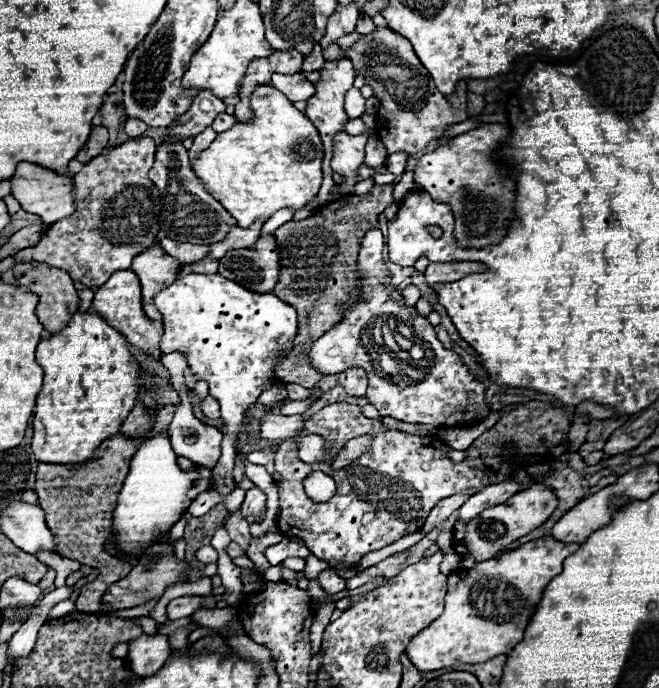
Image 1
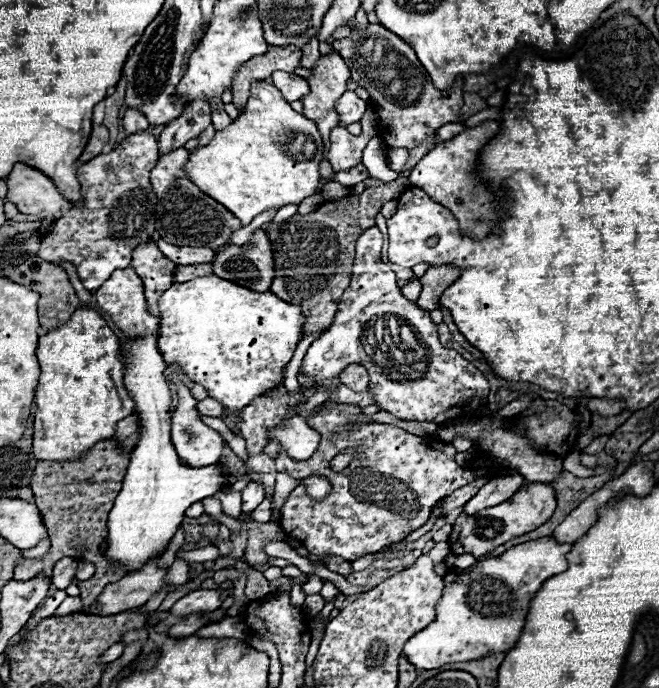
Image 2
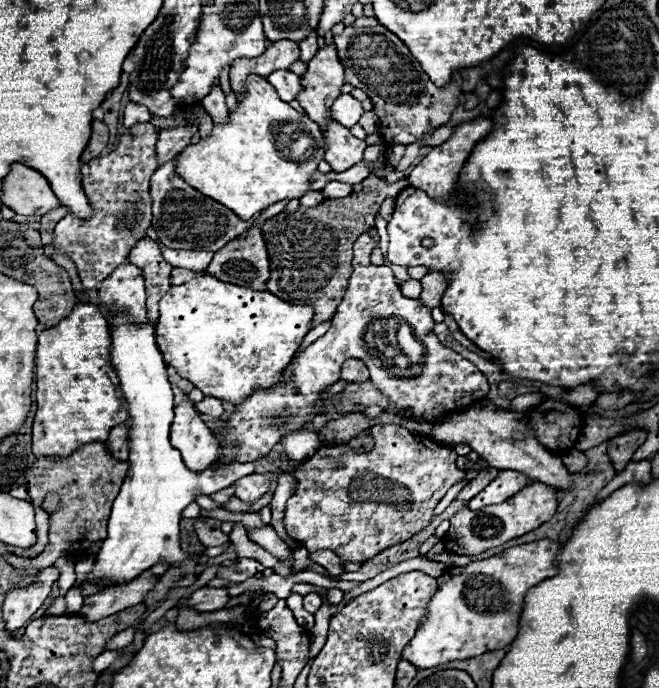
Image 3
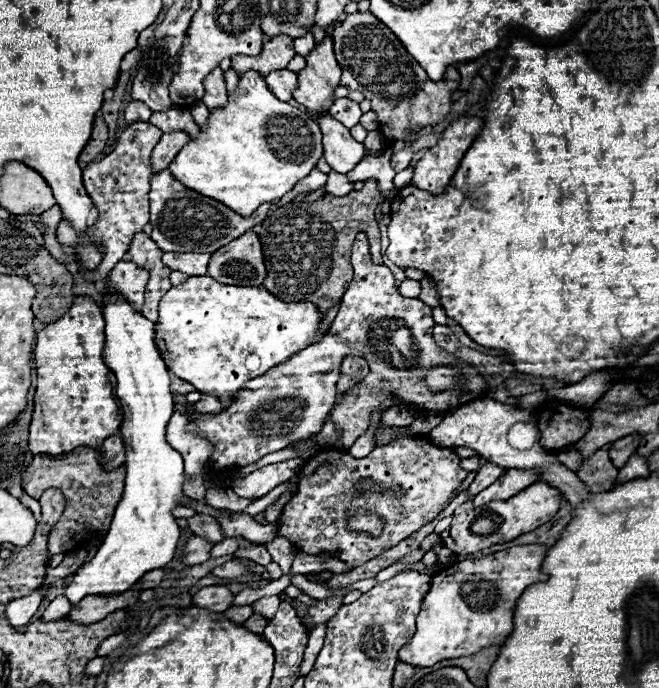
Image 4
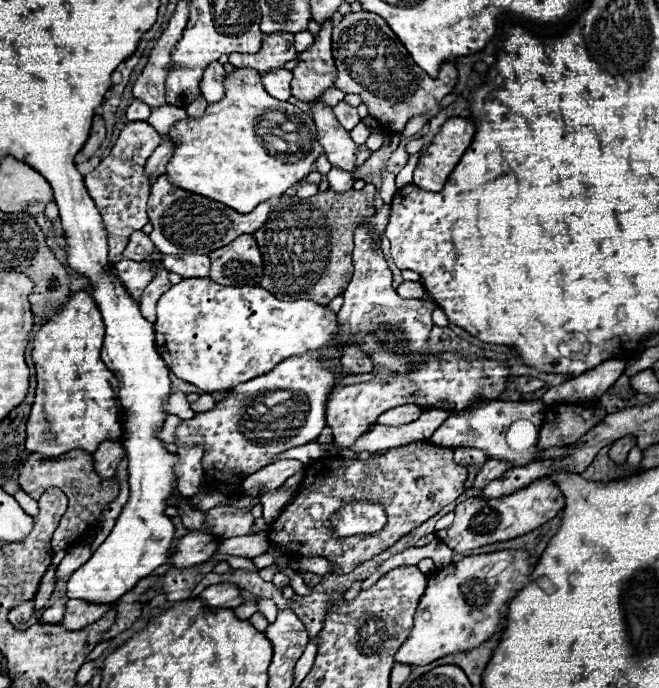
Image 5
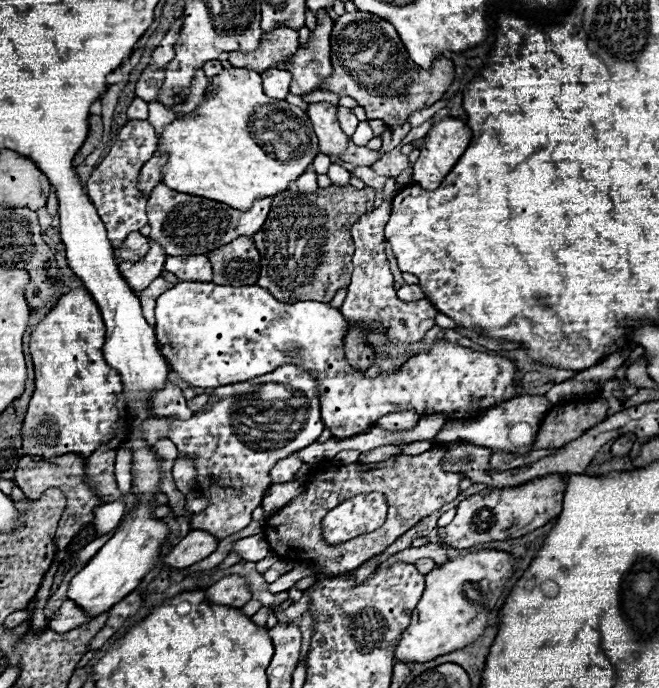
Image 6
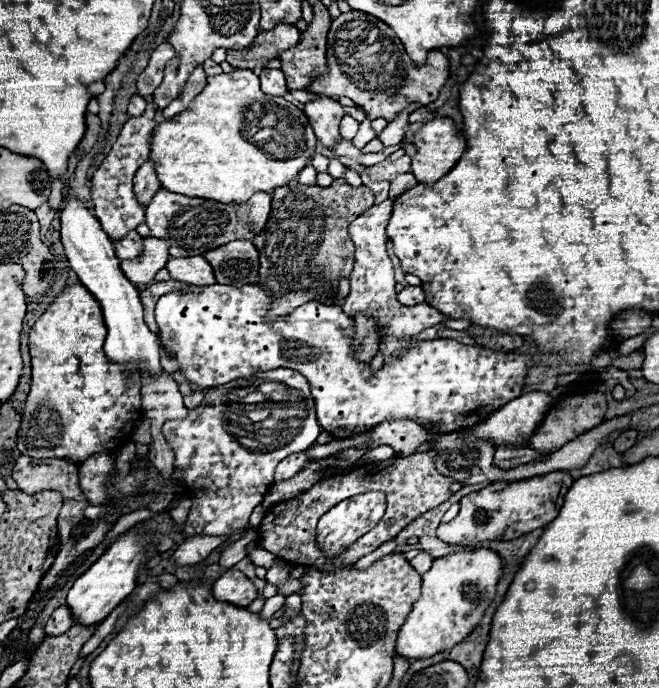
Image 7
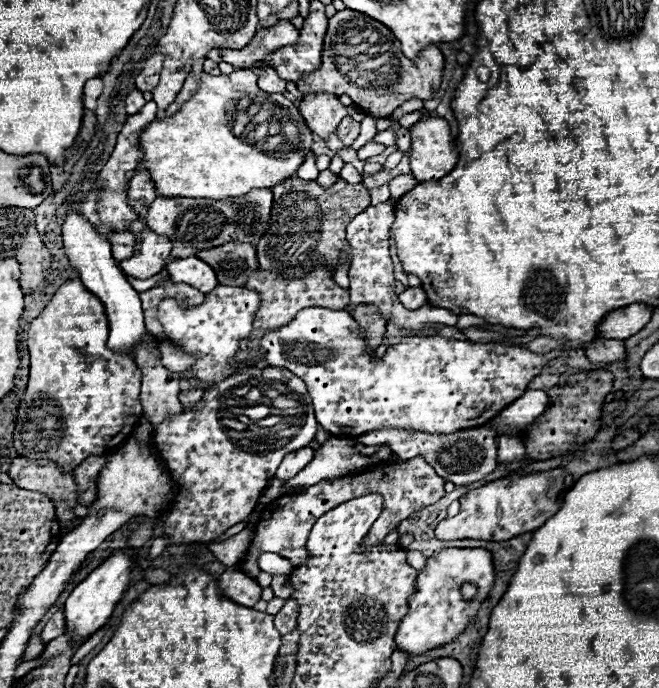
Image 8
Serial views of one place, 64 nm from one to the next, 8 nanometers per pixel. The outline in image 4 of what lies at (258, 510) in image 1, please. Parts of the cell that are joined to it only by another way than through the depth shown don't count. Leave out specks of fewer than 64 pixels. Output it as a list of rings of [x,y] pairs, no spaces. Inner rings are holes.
[[[292,458],[286,462],[278,462],[278,464],[268,464],[244,478],[238,478],[232,484],[232,490],[240,498],[260,498],[268,494],[272,488],[276,488],[278,484],[296,476],[302,466],[304,466],[304,460],[300,458]]]

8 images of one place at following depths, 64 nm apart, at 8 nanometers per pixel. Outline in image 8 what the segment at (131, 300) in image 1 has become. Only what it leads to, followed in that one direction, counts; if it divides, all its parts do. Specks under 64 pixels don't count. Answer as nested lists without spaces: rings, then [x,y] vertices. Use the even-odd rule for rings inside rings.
[[[144,230],[136,234],[136,252],[132,258],[122,260],[120,268],[124,274],[136,278],[136,280],[146,280],[154,274],[158,274],[168,258],[170,258],[172,242],[164,236],[156,236],[152,230]]]

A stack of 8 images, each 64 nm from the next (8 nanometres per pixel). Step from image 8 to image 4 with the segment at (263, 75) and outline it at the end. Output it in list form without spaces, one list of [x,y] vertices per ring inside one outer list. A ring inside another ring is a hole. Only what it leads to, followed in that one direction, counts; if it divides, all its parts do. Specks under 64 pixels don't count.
[[[276,70],[276,72],[270,72],[266,78],[266,84],[268,88],[276,94],[276,98],[288,102],[292,98],[292,92],[298,84],[298,76],[296,72],[290,72],[290,70]]]

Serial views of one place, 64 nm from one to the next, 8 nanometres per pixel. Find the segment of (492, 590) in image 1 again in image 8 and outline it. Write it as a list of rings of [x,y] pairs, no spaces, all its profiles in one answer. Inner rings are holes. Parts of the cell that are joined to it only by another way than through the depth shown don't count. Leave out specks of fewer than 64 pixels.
[[[448,548],[438,556],[428,558],[426,568],[418,572],[416,596],[408,600],[408,614],[398,626],[396,648],[416,656],[454,642],[476,618],[482,602],[494,586],[494,580],[496,570],[492,554],[484,548]],[[466,586],[474,592],[468,594]]]

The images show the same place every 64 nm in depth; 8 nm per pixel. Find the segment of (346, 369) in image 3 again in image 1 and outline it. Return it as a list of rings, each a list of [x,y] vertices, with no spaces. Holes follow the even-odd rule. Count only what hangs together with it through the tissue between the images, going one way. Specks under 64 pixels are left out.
[[[350,368],[346,372],[338,374],[338,384],[350,394],[350,396],[364,396],[366,394],[366,386],[368,386],[368,378],[366,372],[360,368]]]

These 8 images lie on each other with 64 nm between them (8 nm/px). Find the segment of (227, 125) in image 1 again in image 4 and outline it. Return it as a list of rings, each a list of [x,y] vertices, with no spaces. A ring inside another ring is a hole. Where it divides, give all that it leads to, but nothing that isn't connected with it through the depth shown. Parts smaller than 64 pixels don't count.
[[[216,68],[216,72],[206,76],[206,94],[202,102],[206,104],[208,110],[218,110],[226,106],[226,84],[220,68]]]

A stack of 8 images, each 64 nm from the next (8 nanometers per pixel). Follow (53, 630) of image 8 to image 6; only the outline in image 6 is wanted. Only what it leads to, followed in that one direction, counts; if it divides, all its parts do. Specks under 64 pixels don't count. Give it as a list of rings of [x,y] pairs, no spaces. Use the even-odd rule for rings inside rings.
[[[66,600],[60,610],[56,612],[56,616],[50,620],[48,628],[56,630],[56,632],[68,632],[72,628],[78,628],[80,624],[88,624],[92,620],[92,616],[88,616],[76,602]]]

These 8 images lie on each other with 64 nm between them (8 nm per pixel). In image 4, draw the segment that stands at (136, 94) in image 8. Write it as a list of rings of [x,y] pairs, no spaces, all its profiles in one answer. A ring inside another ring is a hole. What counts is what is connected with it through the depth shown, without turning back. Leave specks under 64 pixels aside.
[[[130,102],[124,110],[126,114],[126,124],[134,124],[134,122],[146,122],[152,116],[152,110],[146,104],[140,102]]]

